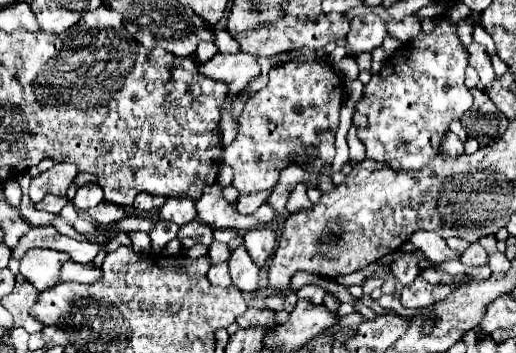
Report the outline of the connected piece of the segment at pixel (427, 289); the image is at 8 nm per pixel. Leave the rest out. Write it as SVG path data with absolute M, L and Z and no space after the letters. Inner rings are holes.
M418 275L410 285L402 287L400 291L400 303L402 307L408 309L420 309L420 307L428 307L438 299L444 299L452 289L460 287L462 283L450 283L450 285L432 285L428 283L422 275Z

